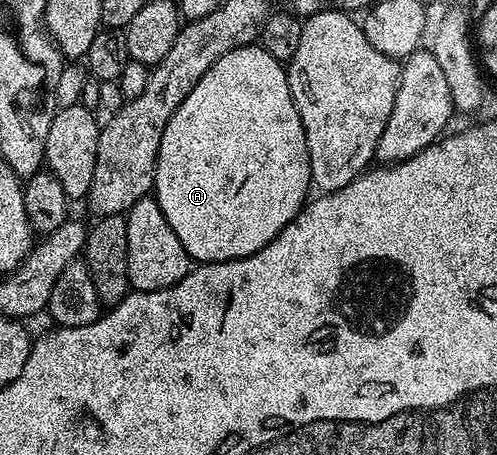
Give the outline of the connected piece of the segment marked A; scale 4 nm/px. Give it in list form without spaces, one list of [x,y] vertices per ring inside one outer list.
[[[260,46],[236,48],[223,54],[223,58],[219,58],[215,66],[211,66],[211,70],[203,74],[203,78],[199,78],[191,94],[183,98],[175,114],[171,114],[171,122],[167,122],[163,130],[157,155],[157,177],[153,180],[153,186],[157,205],[163,210],[167,222],[171,222],[171,230],[175,230],[179,242],[183,242],[183,250],[187,250],[190,261],[218,264],[224,260],[242,260],[245,256],[255,254],[263,246],[267,246],[267,242],[276,238],[283,230],[283,226],[290,224],[300,214],[310,195],[308,192],[311,192],[311,166],[307,138],[303,130],[303,122],[299,118],[299,110],[293,101],[286,65],[271,54],[267,54],[267,50]]]

